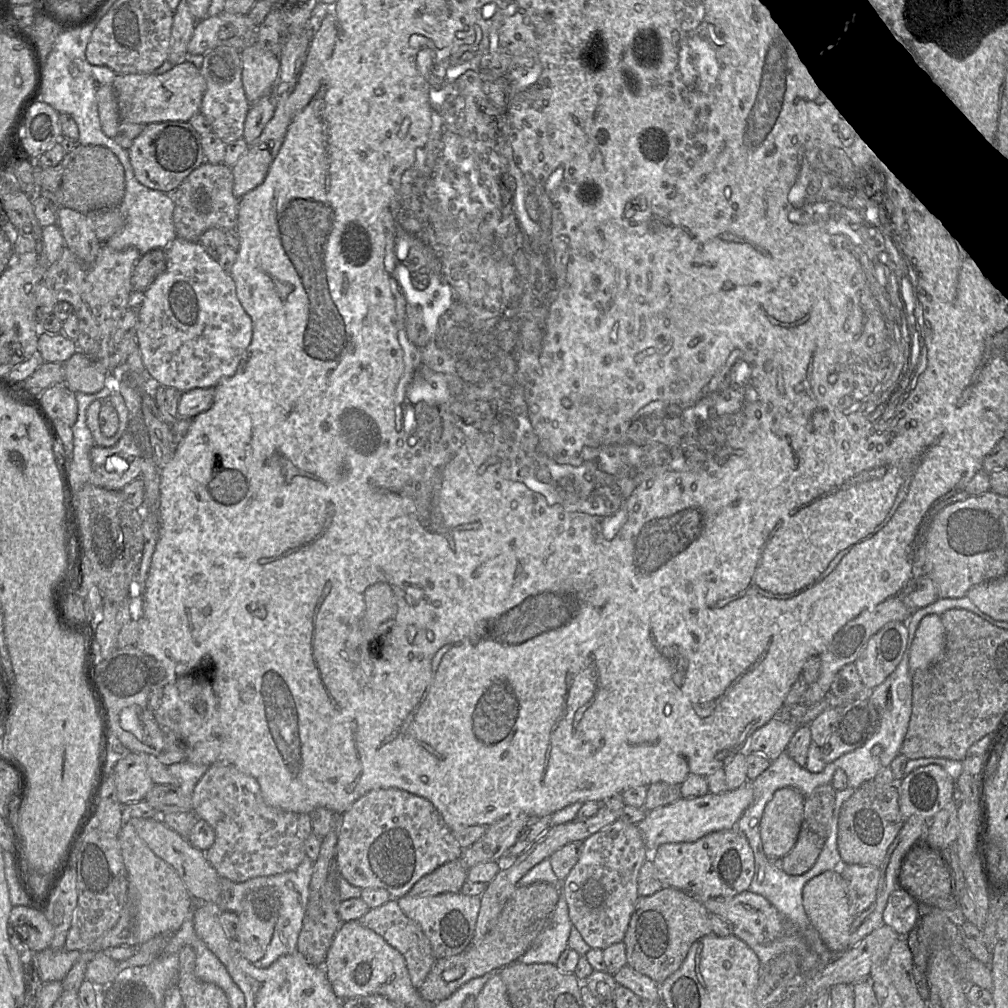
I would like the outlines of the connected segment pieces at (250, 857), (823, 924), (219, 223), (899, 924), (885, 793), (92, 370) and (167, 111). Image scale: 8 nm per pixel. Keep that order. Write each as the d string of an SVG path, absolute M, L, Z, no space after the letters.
M209 766L191 797L192 812L215 831L213 845L204 852L220 877L238 883L280 874L293 871L305 858L303 840L298 836L298 814L267 805L257 780L235 766Z
M828 870L810 879L803 887L802 899L808 918L826 947L833 954L846 951L849 948L850 926L855 916L849 911L846 884L840 871Z
M204 162L192 171L173 191L164 192L174 202L173 222L178 238L197 242L210 228L234 230L238 220L239 199L233 194L234 178L231 167Z
M900 888L894 890L883 911L883 922L900 936L906 936L918 920L918 904L915 897Z
M868 780L842 804L838 818L837 847L843 864L881 866L889 846L906 820L900 812L898 800L897 783L887 785Z
M76 352L63 363L64 382L74 392L95 394L108 385L106 369L98 367L82 352Z
M188 61L163 74L117 74L112 87L121 121L147 125L166 121L189 121L200 112L206 81L200 69Z

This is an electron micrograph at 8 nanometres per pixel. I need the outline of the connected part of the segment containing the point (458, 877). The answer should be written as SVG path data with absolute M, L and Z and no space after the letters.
M460 858L447 862L423 876L413 885L407 895L425 897L442 893L457 893L467 879L467 871Z

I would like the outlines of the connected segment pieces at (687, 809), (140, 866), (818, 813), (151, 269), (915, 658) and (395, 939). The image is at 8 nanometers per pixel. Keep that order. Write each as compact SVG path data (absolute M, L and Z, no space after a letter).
M746 781L735 790L726 791L719 794L708 792L707 794L695 798L679 798L666 806L658 807L647 811L645 818L637 825L640 830L647 850L652 853L665 843L695 842L701 837L721 830L729 830L736 827L736 823L753 801L753 788L751 781Z
M127 819L117 838L128 880L124 905L116 924L86 951L81 951L80 957L61 981L64 991L78 992L85 980L88 963L99 951L117 946L140 946L156 935L173 934L191 913L194 899L176 870L147 846Z
M832 784L815 788L805 797L798 838L791 851L782 858L782 869L789 875L802 875L815 864L828 836L836 790Z
M152 250L140 257L131 275L133 293L144 293L155 279L166 270L164 250Z
M926 615L915 632L909 655L911 676L936 663L944 654L946 632L940 615Z
M391 898L382 906L368 910L358 919L358 922L380 935L390 946L402 954L411 982L417 989L425 980L436 959L432 953L429 940L421 927L402 912L397 899Z

